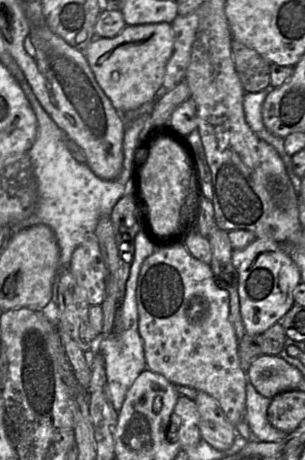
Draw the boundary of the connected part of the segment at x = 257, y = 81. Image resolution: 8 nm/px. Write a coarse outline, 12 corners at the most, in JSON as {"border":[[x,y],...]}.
{"border":[[232,39],[235,70],[246,93],[270,89],[270,63]]}

